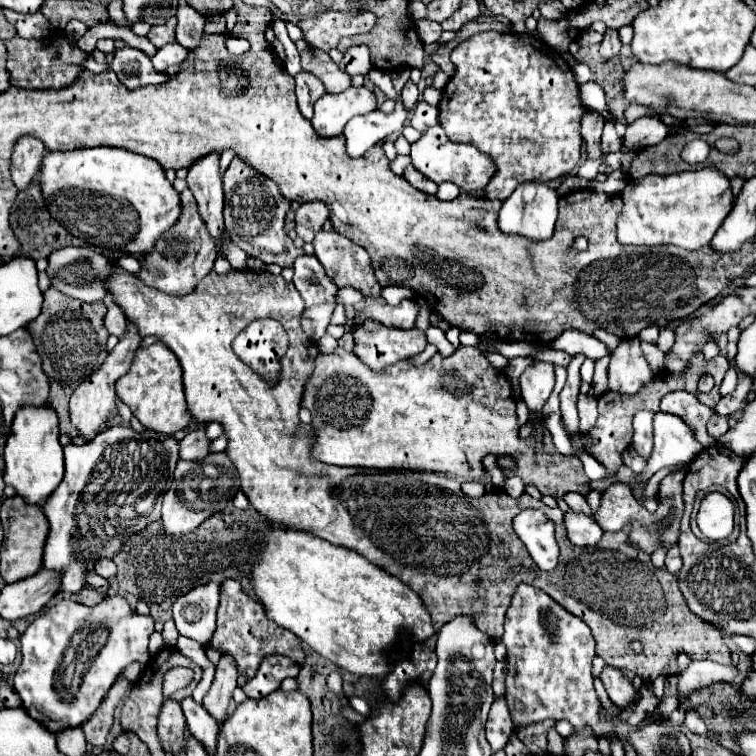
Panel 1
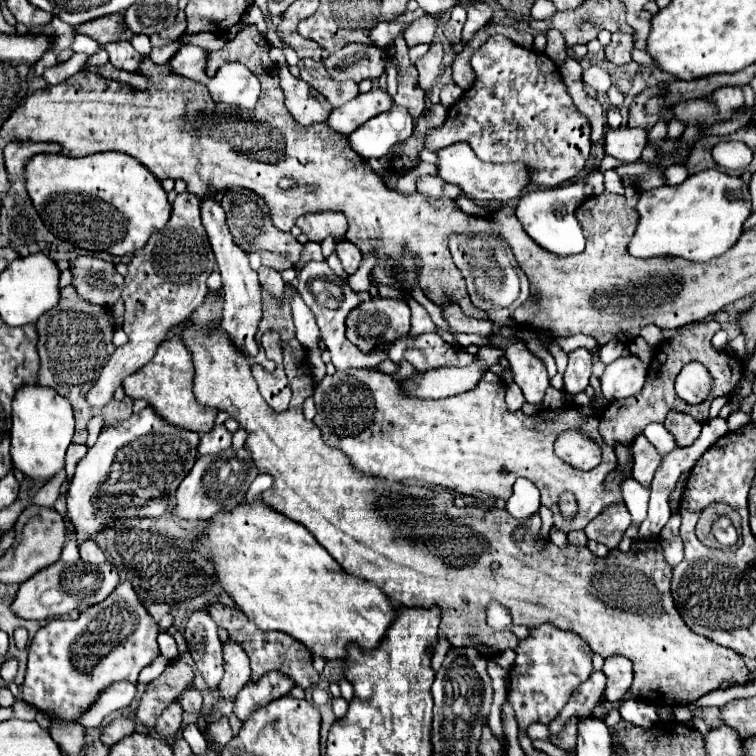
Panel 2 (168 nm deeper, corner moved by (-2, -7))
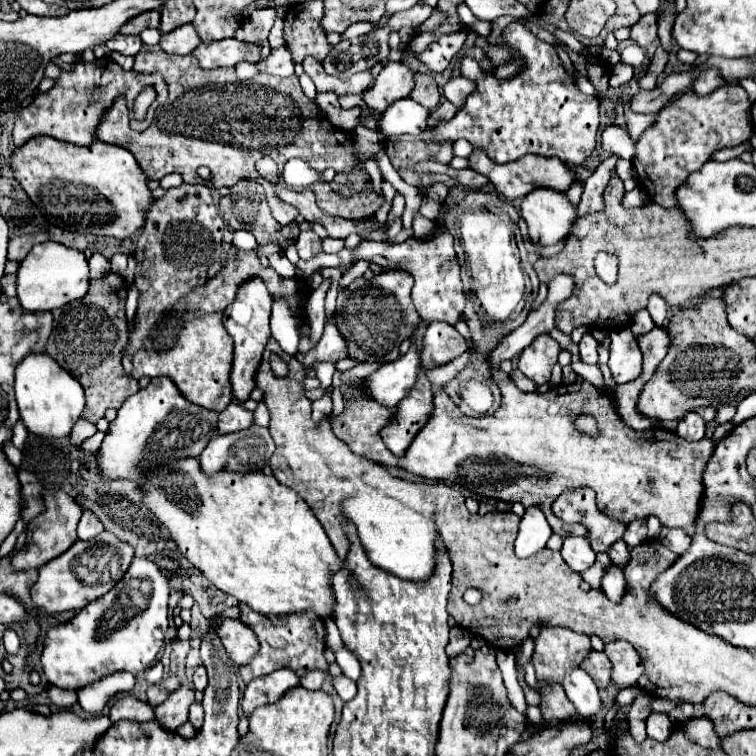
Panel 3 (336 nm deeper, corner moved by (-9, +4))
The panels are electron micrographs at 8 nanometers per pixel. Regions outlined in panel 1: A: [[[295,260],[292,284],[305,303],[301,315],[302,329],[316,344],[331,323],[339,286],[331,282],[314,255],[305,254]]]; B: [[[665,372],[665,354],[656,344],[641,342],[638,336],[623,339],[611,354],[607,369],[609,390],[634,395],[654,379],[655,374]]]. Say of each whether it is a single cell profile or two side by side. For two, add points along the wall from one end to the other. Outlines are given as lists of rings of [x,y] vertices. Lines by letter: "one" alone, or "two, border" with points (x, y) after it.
A: two, border (334, 303), (326, 300), (323, 303), (313, 304), (305, 308)
B: two, border (641, 342), (640, 348), (646, 363), (654, 374)

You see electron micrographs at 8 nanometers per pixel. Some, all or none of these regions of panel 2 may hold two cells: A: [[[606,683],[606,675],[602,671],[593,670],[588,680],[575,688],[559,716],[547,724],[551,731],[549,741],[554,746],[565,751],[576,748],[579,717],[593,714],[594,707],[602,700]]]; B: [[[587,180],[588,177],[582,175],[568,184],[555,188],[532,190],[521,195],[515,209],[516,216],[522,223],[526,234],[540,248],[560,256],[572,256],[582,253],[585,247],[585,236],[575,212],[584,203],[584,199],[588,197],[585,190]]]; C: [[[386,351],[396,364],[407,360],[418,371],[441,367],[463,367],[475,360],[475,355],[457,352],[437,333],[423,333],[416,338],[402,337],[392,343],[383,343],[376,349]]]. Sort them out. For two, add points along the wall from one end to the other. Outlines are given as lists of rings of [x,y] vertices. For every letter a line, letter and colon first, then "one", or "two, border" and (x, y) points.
A: two, border (578, 717), (572, 715), (558, 732), (551, 733)
B: one
C: one

